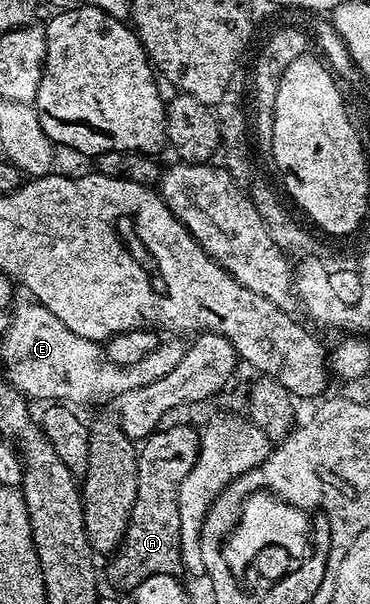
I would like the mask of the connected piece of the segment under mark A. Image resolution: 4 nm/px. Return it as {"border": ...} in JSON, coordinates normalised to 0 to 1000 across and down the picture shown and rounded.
{"border":[[[449,705],[422,710],[373,747],[370,828],[332,899],[297,925],[300,950],[332,970],[357,969],[354,944],[481,952],[497,942],[484,892],[481,811],[535,758],[543,719],[516,705]]]}

